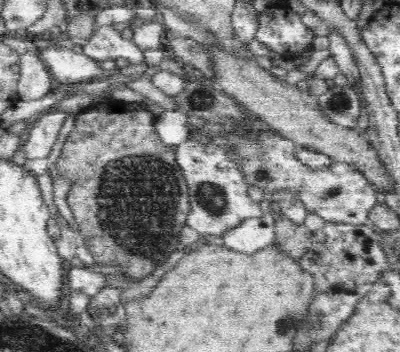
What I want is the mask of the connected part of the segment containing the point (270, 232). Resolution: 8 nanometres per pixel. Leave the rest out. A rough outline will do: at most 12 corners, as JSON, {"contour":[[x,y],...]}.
{"contour":[[260,201],[263,217],[244,219],[222,235],[224,245],[256,253],[276,243],[270,204]]}

